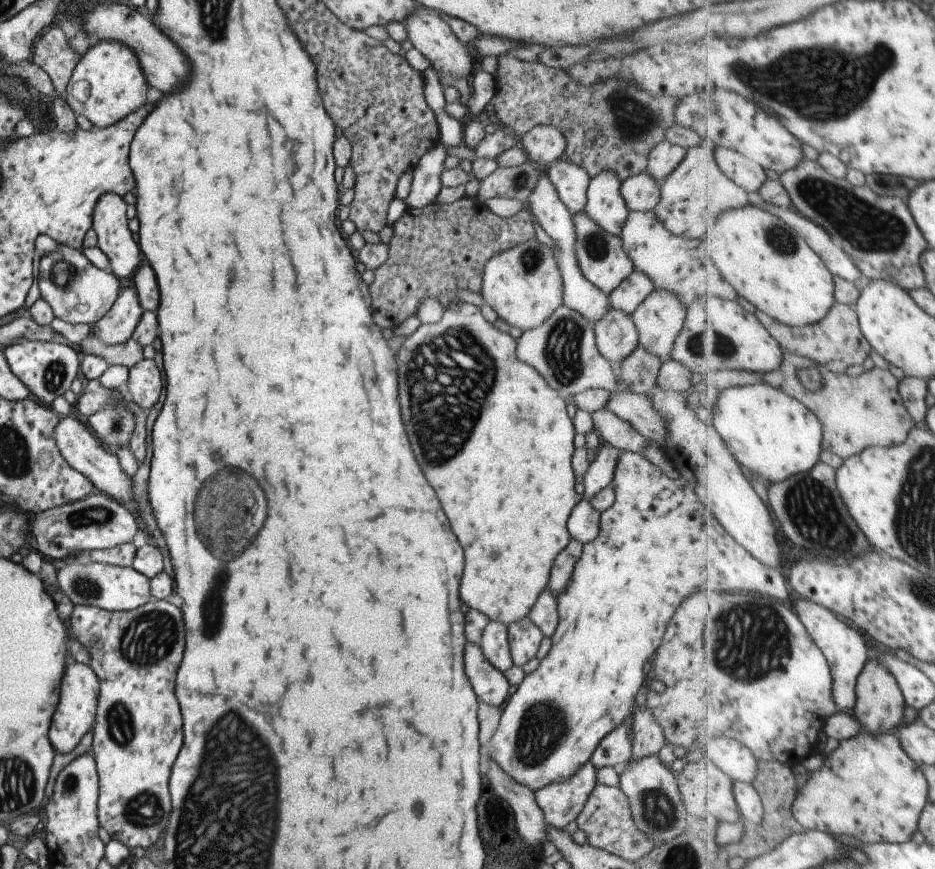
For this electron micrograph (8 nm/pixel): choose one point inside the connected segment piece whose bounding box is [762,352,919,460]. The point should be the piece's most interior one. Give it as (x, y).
(867, 410)

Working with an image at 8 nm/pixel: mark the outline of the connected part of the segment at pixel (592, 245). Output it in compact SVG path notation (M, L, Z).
M579 210L577 214L571 214L571 222L575 227L575 262L581 270L581 276L596 286L601 292L611 292L623 278L629 276L632 270L632 262L621 246L620 238L607 234L600 229L591 218L587 218L585 210Z

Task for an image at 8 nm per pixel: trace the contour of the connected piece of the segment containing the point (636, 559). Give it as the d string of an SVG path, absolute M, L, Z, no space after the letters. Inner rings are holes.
M619 451L619 458L615 465L615 472L611 480L610 487L613 489L613 502L607 510L599 513L599 528L597 536L591 542L585 542L582 545L579 560L575 562L571 572L571 578L565 586L565 590L555 597L556 609L559 620L553 634L550 636L551 646L544 658L542 658L537 668L531 673L524 675L523 680L517 685L517 690L509 696L507 704L500 707L500 717L496 730L492 733L493 736L489 738L489 758L499 766L501 770L511 780L515 780L517 784L527 786L533 792L541 786L545 786L547 782L563 782L569 780L569 776L573 776L585 762L589 760L591 752L595 750L595 746L599 744L599 740L603 738L608 732L611 732L616 726L619 726L623 720L632 715L637 710L646 710L646 704L635 706L635 696L637 690L641 688L643 680L645 680L645 672L643 672L643 664L647 662L647 658L652 656L655 649L659 646L663 636L663 630L667 626L671 616L675 612L675 608L681 604L681 600L689 594L699 591L719 591L719 568L721 568L721 560L723 560L723 568L721 568L721 591L725 593L751 593L757 592L771 596L773 599L779 601L791 598L791 589L788 581L785 582L783 574L775 568L769 568L766 564L759 562L758 558L750 553L745 547L742 547L739 542L727 532L726 527L715 516L714 508L711 508L710 513L706 513L702 507L699 506L698 498L693 492L693 488L689 482L685 482L679 475L676 479L668 478L664 475L657 466L649 462L640 453L631 451Z

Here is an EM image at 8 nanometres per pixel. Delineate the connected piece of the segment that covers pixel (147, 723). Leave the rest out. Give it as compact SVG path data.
M151 599L144 605L129 611L117 612L107 611L97 606L87 606L81 604L73 604L72 611L68 617L68 628L63 624L65 632L67 632L67 641L76 639L82 644L89 655L89 667L96 674L97 682L99 682L99 690L97 694L97 708L93 725L93 734L91 736L91 752L95 760L96 775L98 778L97 790L97 822L101 828L110 836L110 840L120 842L128 849L140 847L142 849L151 846L165 830L167 826L167 818L171 812L169 806L169 792L167 792L167 780L169 780L169 772L171 772L171 764L181 748L181 716L179 716L179 708L177 708L177 700L173 696L173 686L175 686L175 672L181 660L181 652L183 652L183 618L181 612L171 606L169 602L163 600Z

